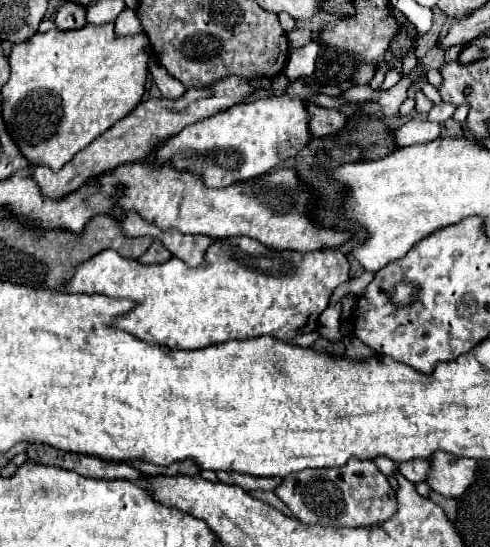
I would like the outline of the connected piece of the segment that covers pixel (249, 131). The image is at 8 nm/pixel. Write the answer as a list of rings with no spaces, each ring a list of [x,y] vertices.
[[[283,95],[237,105],[193,123],[179,135],[167,139],[155,155],[159,161],[169,159],[177,169],[201,173],[209,187],[225,187],[233,181],[265,175],[285,159],[297,155],[309,139],[309,111],[305,101],[301,97]]]

